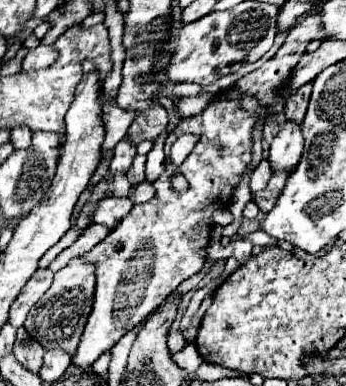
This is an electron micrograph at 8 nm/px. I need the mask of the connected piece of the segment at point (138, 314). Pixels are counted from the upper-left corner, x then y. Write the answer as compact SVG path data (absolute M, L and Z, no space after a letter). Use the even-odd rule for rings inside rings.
M226 95L216 97L202 113L182 119L180 125L166 137L164 153L166 153L166 171L156 179L156 195L142 205L134 205L132 211L114 227L96 247L92 247L88 253L80 255L78 259L90 261L96 267L96 291L94 291L94 303L92 313L88 317L84 335L80 339L80 345L76 349L76 355L72 363L76 367L88 367L92 365L104 351L112 349L116 341L130 331L134 325L138 325L148 313L152 313L184 279L196 275L206 261L206 247L210 243L210 215L216 209L228 207L232 189L238 185L240 175L244 173L246 165L250 163L250 151L252 151L252 125L256 117L242 111L234 101L228 101ZM180 135L198 135L200 141L192 149L192 153L184 159L182 165L172 165L170 161L170 147ZM180 171L190 187L186 193L176 193L170 185L170 175Z

